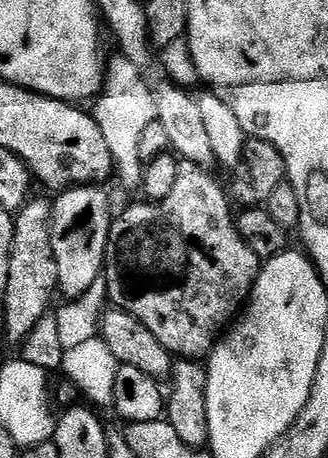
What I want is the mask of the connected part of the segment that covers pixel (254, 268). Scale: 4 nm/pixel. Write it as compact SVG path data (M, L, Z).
M181 163L178 182L174 182L174 190L166 198L132 204L113 219L104 255L102 280L108 283L108 296L116 303L113 305L138 318L176 358L204 358L211 353L222 333L248 303L262 267L260 256L246 246L236 229L225 185L223 188L212 174L197 164Z

